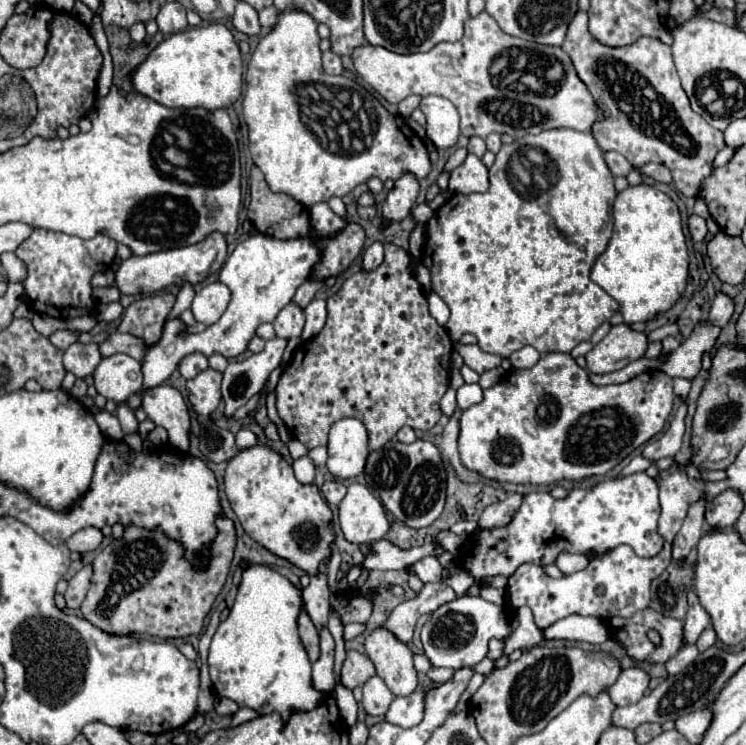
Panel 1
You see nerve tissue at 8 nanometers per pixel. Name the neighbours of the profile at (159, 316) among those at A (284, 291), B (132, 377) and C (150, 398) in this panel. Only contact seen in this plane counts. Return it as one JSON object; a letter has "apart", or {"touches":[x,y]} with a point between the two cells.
{"A":{"touches":[161,334]},"B":"apart","C":"apart"}

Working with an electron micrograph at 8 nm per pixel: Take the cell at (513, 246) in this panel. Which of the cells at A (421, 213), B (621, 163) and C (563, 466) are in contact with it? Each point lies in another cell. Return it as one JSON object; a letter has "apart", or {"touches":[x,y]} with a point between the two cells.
{"A":{"touches":[430,217]},"B":{"touches":[607,166]},"C":{"touches":[556,351]}}

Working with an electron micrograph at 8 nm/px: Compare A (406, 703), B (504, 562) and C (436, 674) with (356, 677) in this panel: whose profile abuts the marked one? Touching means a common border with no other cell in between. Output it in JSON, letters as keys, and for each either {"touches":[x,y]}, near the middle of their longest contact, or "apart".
{"A":"apart","B":"apart","C":"apart"}

